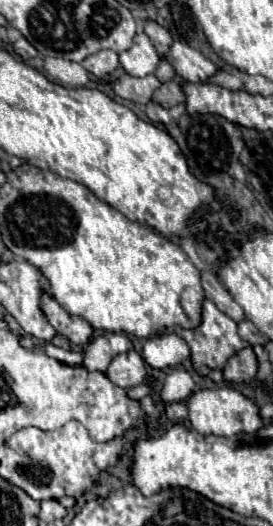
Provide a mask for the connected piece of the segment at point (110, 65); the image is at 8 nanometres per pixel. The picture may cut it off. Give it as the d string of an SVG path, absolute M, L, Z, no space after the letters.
M100 50L100 52L92 54L92 56L88 56L82 62L82 66L90 74L94 74L96 78L104 78L104 76L112 74L120 66L120 62L118 62L118 54L114 50Z

